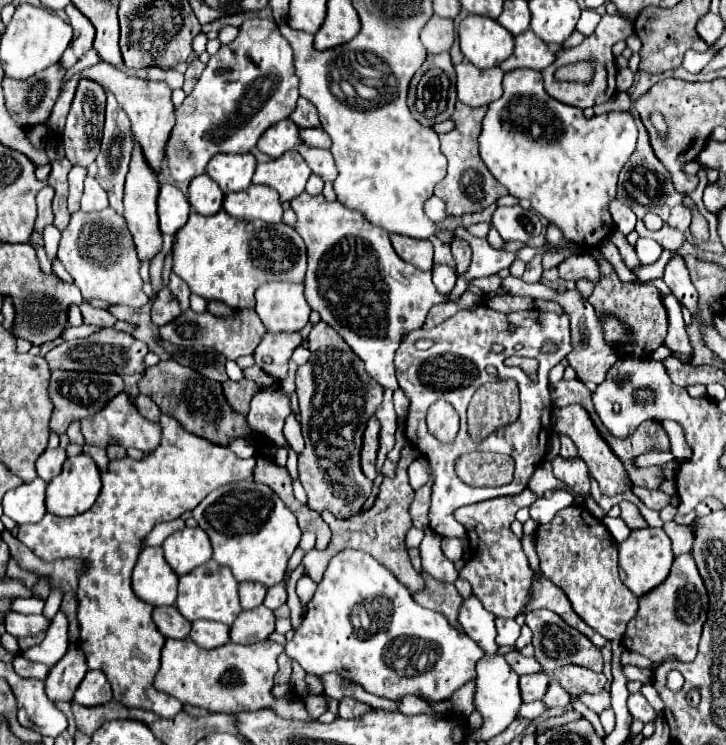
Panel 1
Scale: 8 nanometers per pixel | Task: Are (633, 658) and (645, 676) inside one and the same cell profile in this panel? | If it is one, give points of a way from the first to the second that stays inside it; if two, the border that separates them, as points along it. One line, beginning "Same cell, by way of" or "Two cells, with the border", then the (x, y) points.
Two cells, with the border (624, 665), (636, 666), (639, 668), (651, 668)

